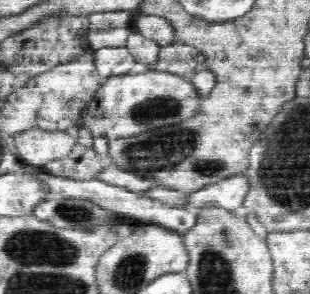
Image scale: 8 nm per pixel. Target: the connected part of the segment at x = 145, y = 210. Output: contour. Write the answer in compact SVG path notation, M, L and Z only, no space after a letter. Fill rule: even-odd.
M47 173L47 183L51 187L53 193L65 193L69 197L80 197L83 199L91 200L95 204L105 206L105 209L112 209L115 212L123 213L138 225L153 225L173 231L179 234L181 237L187 236L188 232L198 225L198 212L192 209L184 209L181 207L175 207L171 204L161 202L153 196L147 196L145 193L135 193L129 191L123 186L107 183L102 179L85 180L80 182L79 180L69 180L66 178L55 177Z

